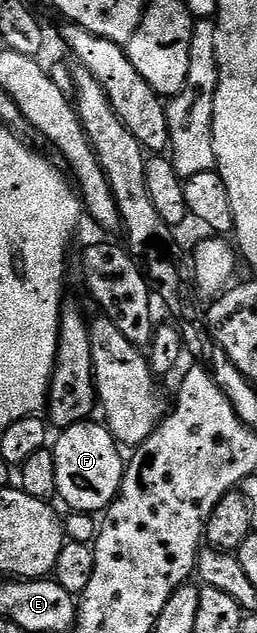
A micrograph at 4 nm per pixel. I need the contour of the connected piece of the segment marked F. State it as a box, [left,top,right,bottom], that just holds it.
[51,419,127,514]

